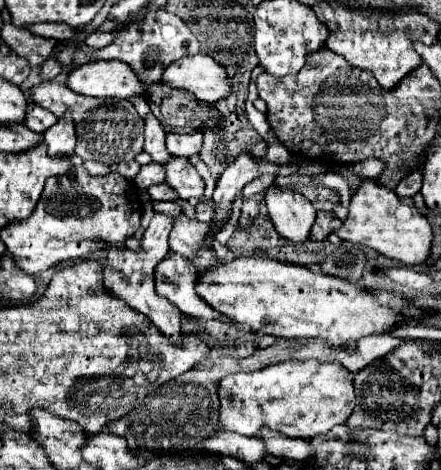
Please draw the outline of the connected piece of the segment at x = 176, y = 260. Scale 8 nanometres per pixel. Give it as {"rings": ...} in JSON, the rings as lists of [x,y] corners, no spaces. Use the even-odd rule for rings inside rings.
{"rings":[[[170,251],[168,257],[160,261],[154,269],[156,293],[170,299],[184,315],[202,317],[202,319],[218,319],[228,321],[224,315],[214,313],[212,307],[204,305],[204,301],[196,295],[194,285],[198,279],[198,271],[190,261],[184,261],[178,253]]]}

